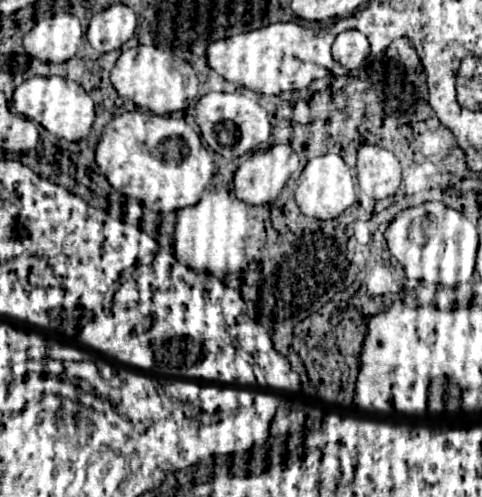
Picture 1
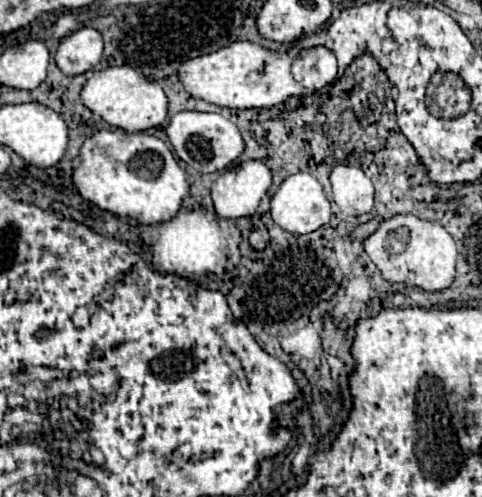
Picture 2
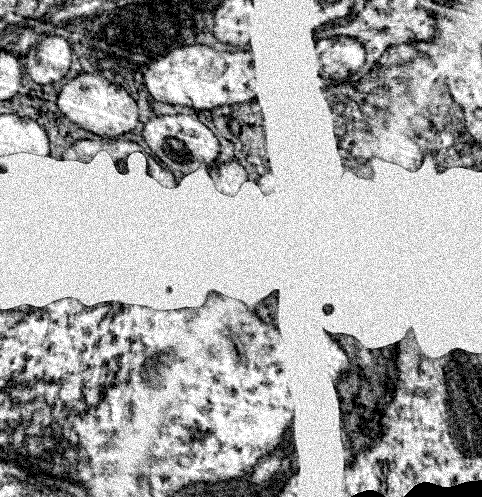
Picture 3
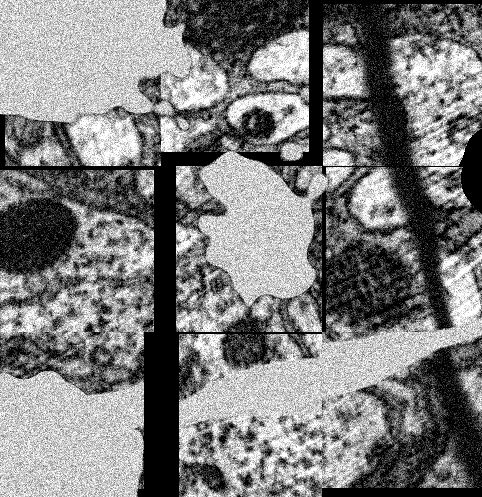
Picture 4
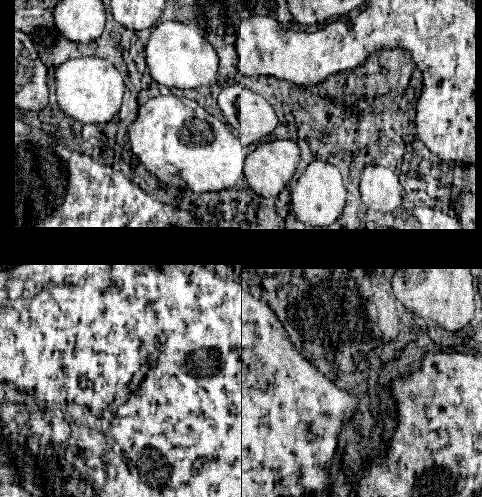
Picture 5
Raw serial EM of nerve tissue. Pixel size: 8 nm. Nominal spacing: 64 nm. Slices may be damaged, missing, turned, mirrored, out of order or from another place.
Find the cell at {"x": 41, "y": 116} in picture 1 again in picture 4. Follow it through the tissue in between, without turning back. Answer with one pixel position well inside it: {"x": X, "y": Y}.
{"x": 109, "y": 145}

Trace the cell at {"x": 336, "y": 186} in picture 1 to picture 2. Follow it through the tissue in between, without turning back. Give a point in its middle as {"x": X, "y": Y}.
{"x": 300, "y": 207}

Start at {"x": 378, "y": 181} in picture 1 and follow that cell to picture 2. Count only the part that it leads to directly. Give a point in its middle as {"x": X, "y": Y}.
{"x": 353, "y": 193}

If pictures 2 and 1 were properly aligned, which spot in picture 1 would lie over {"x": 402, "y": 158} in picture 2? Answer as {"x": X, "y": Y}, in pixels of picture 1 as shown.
{"x": 434, "y": 146}

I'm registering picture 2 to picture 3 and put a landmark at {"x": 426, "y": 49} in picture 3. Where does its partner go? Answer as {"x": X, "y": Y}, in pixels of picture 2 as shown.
{"x": 385, "y": 64}

